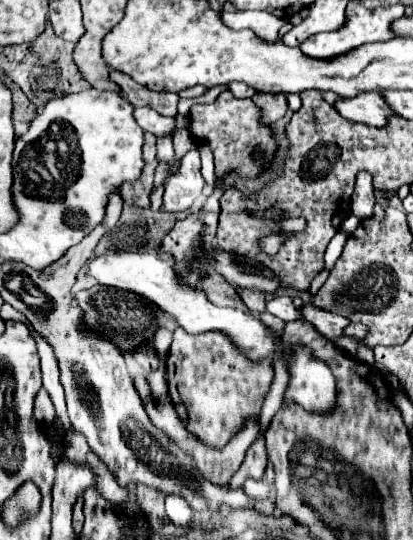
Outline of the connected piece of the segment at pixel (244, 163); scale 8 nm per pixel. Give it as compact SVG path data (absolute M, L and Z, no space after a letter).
M225 91L211 105L193 105L189 131L197 143L209 143L215 155L215 173L223 177L227 173L239 173L241 177L253 179L269 165L269 159L275 153L275 141L271 129L259 123L261 111L251 99L237 99L231 91Z

